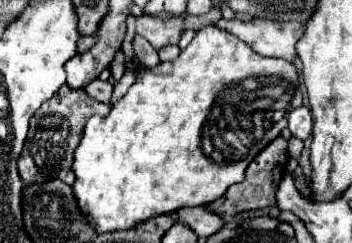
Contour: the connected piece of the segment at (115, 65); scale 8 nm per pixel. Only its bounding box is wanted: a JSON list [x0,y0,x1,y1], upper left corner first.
[110,51,126,81]

